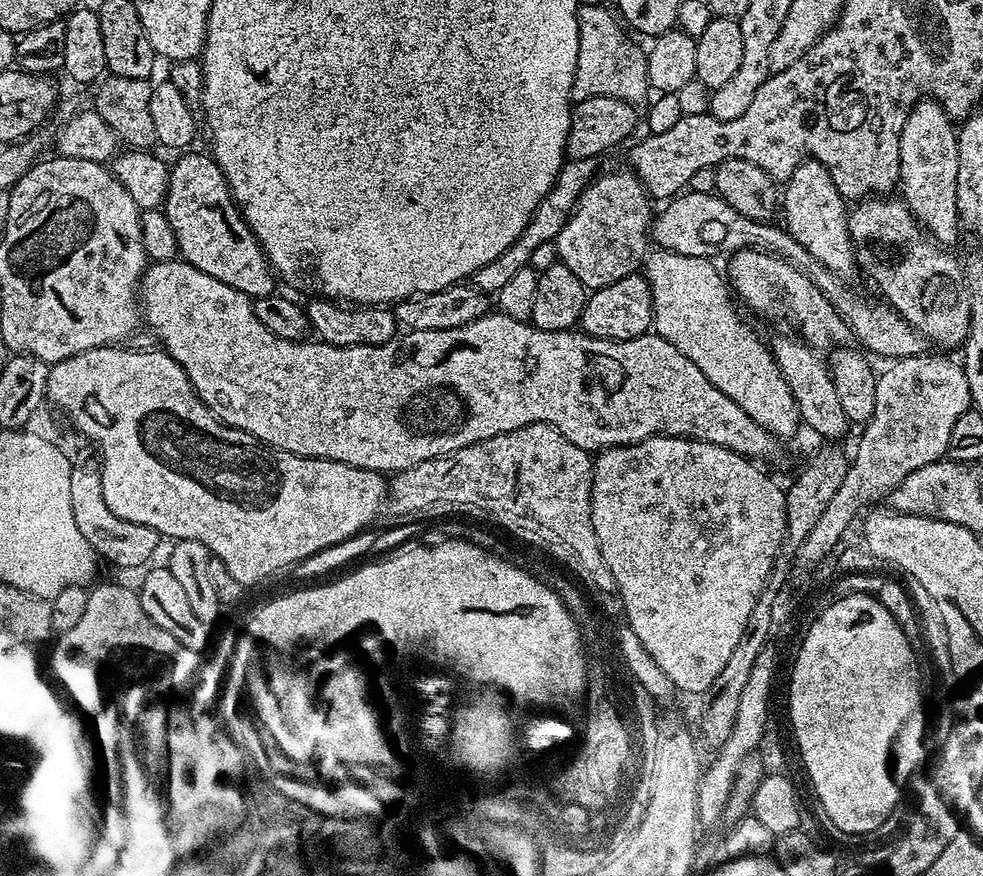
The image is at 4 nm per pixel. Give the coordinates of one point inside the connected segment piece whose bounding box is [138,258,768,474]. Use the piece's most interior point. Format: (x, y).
(385, 408)

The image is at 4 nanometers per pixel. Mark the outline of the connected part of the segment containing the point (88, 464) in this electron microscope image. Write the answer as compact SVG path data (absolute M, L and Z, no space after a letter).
M95 459L84 461L72 460L70 470L70 510L74 510L74 523L77 524L82 538L90 542L101 561L109 560L116 568L143 569L148 559L162 543L160 533L150 530L150 526L142 526L138 522L126 522L106 506L106 498L102 496L101 469Z

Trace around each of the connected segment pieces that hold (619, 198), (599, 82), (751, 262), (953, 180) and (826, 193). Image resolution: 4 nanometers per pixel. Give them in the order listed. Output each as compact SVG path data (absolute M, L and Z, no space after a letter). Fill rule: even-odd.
M631 167L603 172L586 186L554 241L559 263L565 264L589 290L605 288L618 278L633 275L645 263L654 219L648 189Z
M584 3L577 7L578 62L572 83L572 94L576 100L622 98L627 104L640 106L644 99L643 104L649 99L648 92L650 93L648 57L645 49L639 48L631 40L633 37L626 31L617 13L609 8L603 8L600 4Z
M743 248L740 252L731 253L729 260L732 261L728 264L728 272L726 268L726 280L731 291L739 299L741 296L758 315L781 316L786 323L800 328L796 329L800 339L817 350L843 345L847 341L844 339L849 339L850 333L844 324L844 319L840 317L838 310L834 310L831 302L824 297L822 290L818 290L818 286L806 274L802 274L793 264L786 262L781 256L774 256L771 252L759 252L756 248Z
M938 100L918 101L902 126L899 187L904 188L904 202L928 235L941 246L952 246L962 233L958 214L958 128Z
M811 158L803 160L796 167L794 174L782 188L782 219L783 227L795 240L802 242L806 250L822 266L826 266L831 272L837 272L840 276L848 278L853 271L857 271L856 251L850 238L848 229L849 205L842 194L838 194L838 186L830 178L830 170L822 166L822 162Z

